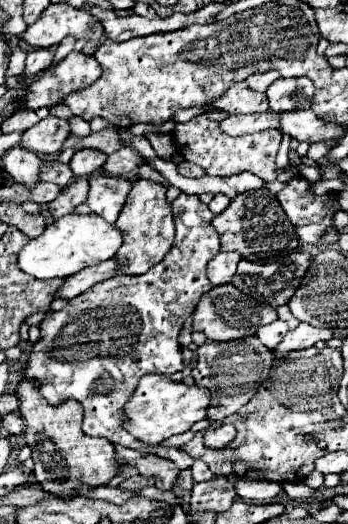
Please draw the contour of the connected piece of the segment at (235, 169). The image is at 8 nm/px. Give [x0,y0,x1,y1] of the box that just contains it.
[173,113,283,181]

